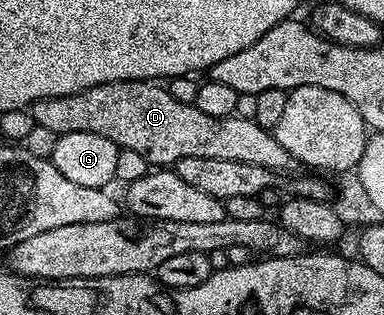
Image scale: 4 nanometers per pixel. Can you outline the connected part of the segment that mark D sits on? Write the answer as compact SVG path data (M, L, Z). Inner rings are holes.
M143 79L94 85L66 97L46 97L34 101L30 110L38 127L50 129L58 137L66 133L98 133L98 137L114 141L120 149L134 149L134 153L142 153L149 165L175 165L182 157L202 157L214 161L242 161L242 165L262 165L273 173L297 170L298 167L296 159L278 145L275 134L269 128L258 125L255 119L243 119L235 114L206 117L195 103L179 104L163 86Z

